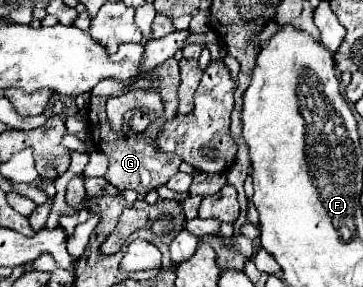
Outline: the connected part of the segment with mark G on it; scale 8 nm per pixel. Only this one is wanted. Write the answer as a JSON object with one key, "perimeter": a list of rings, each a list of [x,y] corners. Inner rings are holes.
{"perimeter":[[[92,95],[90,101],[88,101],[88,119],[93,127],[93,137],[96,147],[108,157],[110,161],[110,167],[106,171],[106,181],[110,181],[116,189],[120,191],[126,191],[126,189],[134,189],[142,195],[146,195],[148,191],[160,187],[160,185],[166,185],[170,181],[170,177],[178,171],[178,165],[182,163],[182,159],[174,153],[162,153],[154,141],[110,141],[108,135],[110,135],[110,123],[106,119],[106,113],[104,113],[104,103],[106,103],[106,97],[98,97],[98,95]]]}

